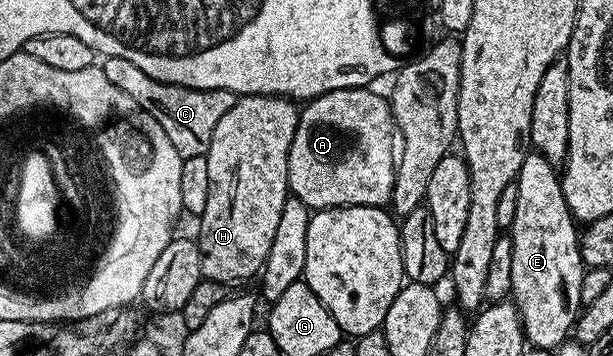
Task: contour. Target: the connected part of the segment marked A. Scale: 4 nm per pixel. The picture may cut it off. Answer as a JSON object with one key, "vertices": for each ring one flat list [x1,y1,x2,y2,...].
{"vertices":[[370,87,366,88,342,88,332,92,324,92,322,96,315,97,314,100,306,101,302,105,297,130,293,134,293,146,289,150,287,159,287,187,290,195,296,196,305,206,312,210,322,210,324,208,350,208,351,205,369,206,378,208,386,205,393,194,393,182,395,181,395,165,397,163,397,129,395,117,391,115,391,106,386,95,378,96,371,92]]}

